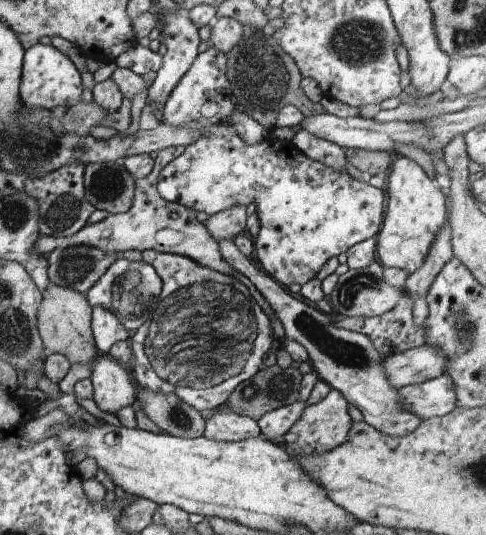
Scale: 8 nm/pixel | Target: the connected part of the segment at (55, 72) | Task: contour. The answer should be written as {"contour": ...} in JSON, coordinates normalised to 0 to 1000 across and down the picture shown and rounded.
{"contour":[[[107,84],[74,86],[51,93],[45,118],[41,183],[60,202],[109,206],[117,198],[154,198],[171,172],[167,138],[144,108],[128,101]]]}

